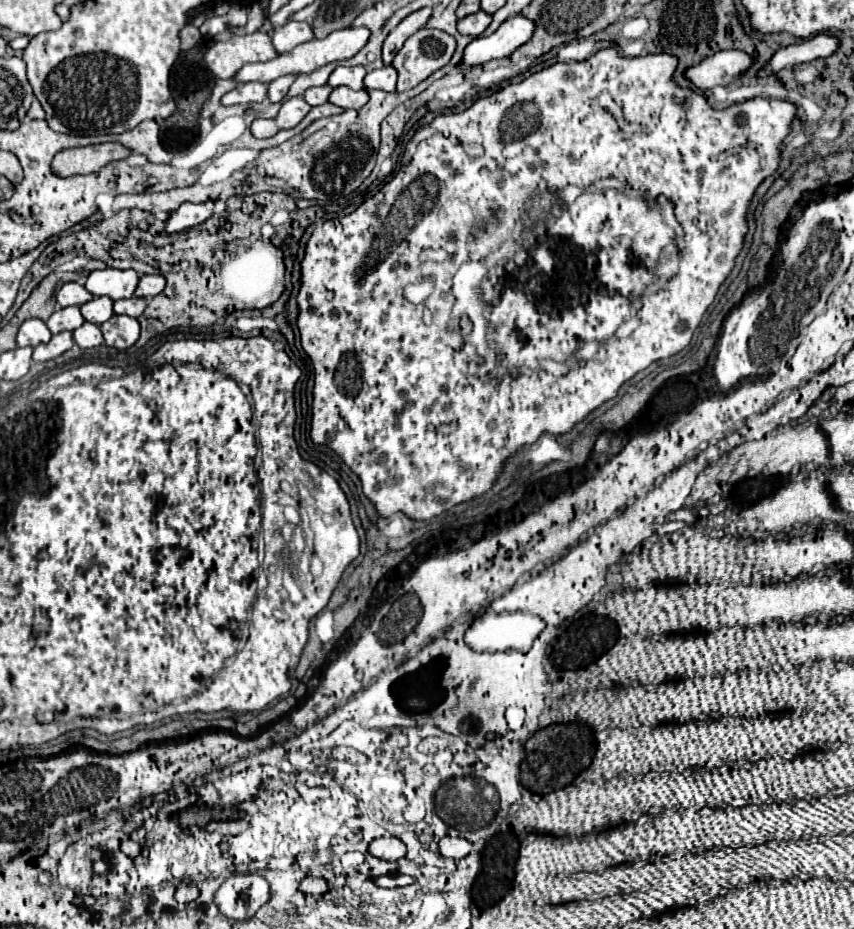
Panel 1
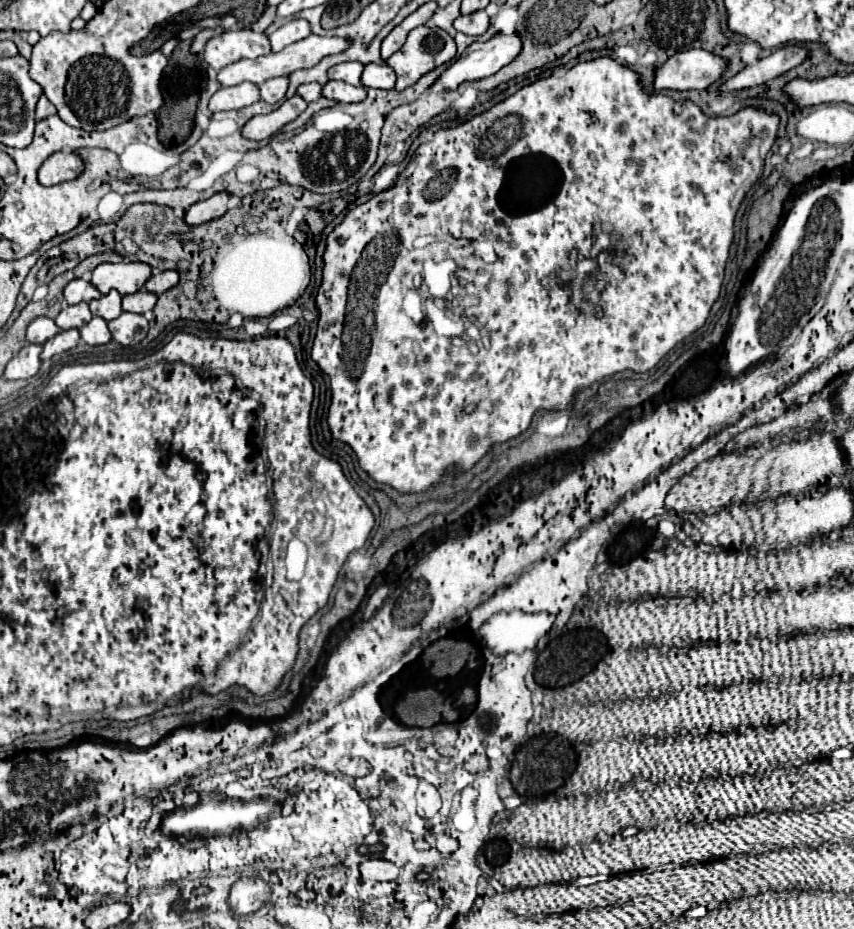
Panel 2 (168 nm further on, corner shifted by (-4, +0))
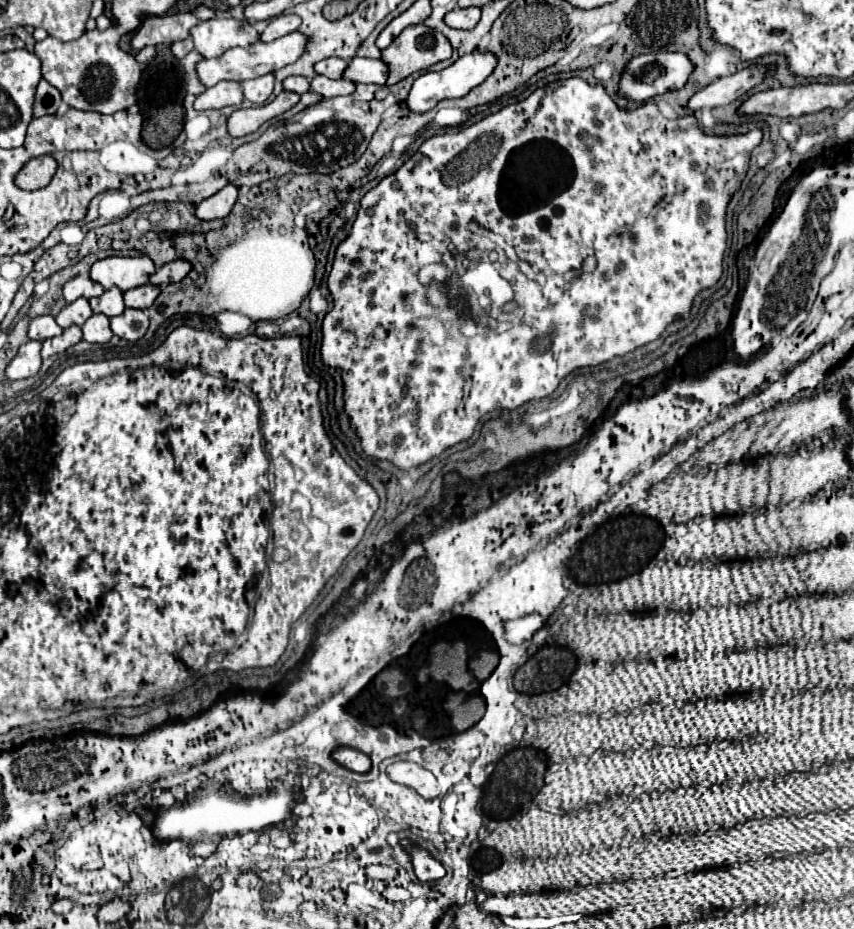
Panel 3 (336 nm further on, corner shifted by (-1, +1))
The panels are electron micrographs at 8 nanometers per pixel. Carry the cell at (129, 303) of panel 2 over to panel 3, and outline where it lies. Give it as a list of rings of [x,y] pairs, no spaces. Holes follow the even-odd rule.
[[[141,285],[141,287],[135,287],[135,289],[129,289],[123,293],[123,301],[125,301],[125,307],[133,307],[133,309],[147,309],[153,305],[153,301],[157,299],[159,295],[159,287],[155,285]]]

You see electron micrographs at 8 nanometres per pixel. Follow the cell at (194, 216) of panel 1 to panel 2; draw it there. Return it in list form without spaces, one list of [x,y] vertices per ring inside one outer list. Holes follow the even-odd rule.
[[[218,192],[208,200],[196,202],[188,212],[186,212],[186,222],[188,224],[204,224],[210,220],[216,220],[226,214],[228,210],[228,192]]]

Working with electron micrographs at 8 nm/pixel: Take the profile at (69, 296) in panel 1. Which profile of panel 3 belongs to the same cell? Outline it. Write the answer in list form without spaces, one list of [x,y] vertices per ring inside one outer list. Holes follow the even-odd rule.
[[[77,275],[77,277],[73,277],[71,281],[65,283],[65,287],[63,287],[63,297],[65,297],[67,303],[73,303],[73,301],[79,299],[79,297],[85,297],[85,299],[99,297],[103,291],[105,291],[105,289],[103,289],[99,283],[95,283],[93,279]]]

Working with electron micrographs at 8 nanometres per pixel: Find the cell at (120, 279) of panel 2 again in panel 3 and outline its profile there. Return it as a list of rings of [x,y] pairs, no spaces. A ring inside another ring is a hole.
[[[147,255],[139,257],[105,257],[93,263],[91,279],[101,283],[105,289],[113,285],[121,291],[145,285],[149,275],[155,273],[155,265]]]

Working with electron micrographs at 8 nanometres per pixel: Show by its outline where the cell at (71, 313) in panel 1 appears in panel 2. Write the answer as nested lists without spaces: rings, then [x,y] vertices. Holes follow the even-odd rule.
[[[80,302],[80,304],[74,304],[74,306],[66,306],[58,318],[56,318],[56,324],[62,328],[62,330],[70,330],[70,328],[82,328],[84,324],[88,324],[92,320],[92,314],[88,310],[88,304],[86,302]]]

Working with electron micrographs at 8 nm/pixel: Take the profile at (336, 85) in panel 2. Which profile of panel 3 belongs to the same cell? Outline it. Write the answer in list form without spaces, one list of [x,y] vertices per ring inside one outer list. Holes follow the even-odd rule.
[[[317,75],[311,81],[311,91],[319,93],[321,97],[339,97],[339,95],[351,95],[355,91],[355,83],[349,79],[329,79],[323,75]]]

